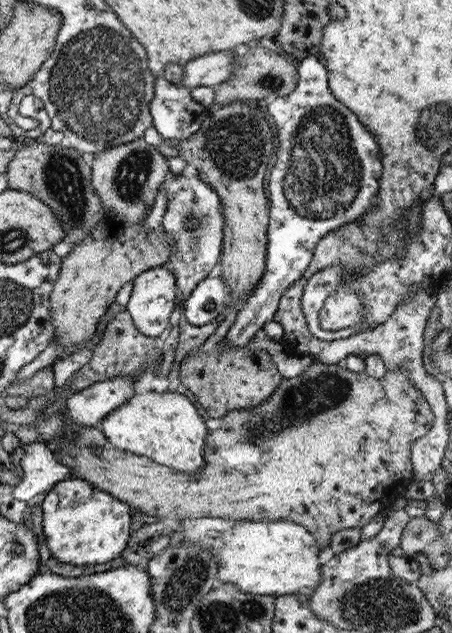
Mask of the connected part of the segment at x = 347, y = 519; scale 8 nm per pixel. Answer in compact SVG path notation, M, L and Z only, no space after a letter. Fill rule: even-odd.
M322 362L310 365L305 372L296 378L283 379L275 394L268 400L261 402L258 406L232 410L222 417L220 428L208 434L207 445L212 446L207 456L206 464L194 474L186 474L177 471L174 467L164 466L154 462L152 459L134 455L128 450L122 450L118 447L104 445L103 447L86 446L80 442L63 442L61 446L54 445L53 455L58 462L71 468L70 478L86 479L92 483L92 486L107 491L108 494L115 496L124 502L129 502L134 508L144 510L146 514L154 514L157 517L173 520L175 523L187 518L222 518L222 519L242 519L242 520L278 520L286 519L299 523L316 535L316 540L320 543L321 549L329 547L330 538L339 530L345 528L362 528L372 519L377 518L382 512L388 511L388 506L392 505L398 498L403 496L407 486L413 482L413 462L411 461L411 448L413 442L422 438L434 424L434 411L432 407L422 398L422 394L417 391L419 388L413 383L406 371L386 371L384 376L379 379L372 375L357 373L348 370L342 364L327 365ZM240 448L244 452L246 448L246 460L248 464L248 486L246 486L246 476L244 476L244 466L246 462L236 462L234 464L234 454L228 454L230 450Z

